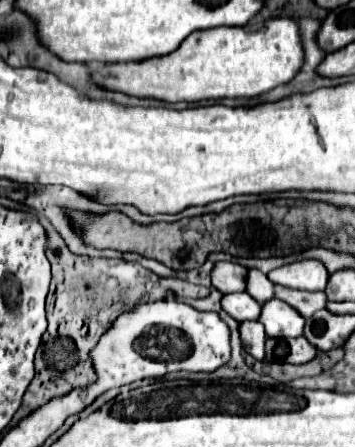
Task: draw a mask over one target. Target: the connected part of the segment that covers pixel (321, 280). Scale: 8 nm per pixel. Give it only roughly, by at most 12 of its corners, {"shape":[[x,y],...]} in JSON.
{"shape":[[317,259],[267,273],[291,289],[325,291],[329,273]]}

